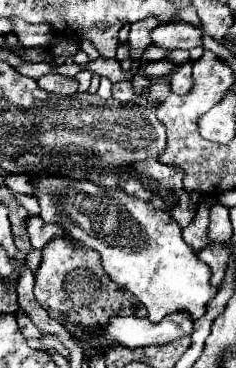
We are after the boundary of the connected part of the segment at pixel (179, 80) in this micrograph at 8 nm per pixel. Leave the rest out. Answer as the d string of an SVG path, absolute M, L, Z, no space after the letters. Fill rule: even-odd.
M182 65L176 67L172 77L170 77L170 89L176 95L186 95L192 89L194 81L192 81L192 65Z

